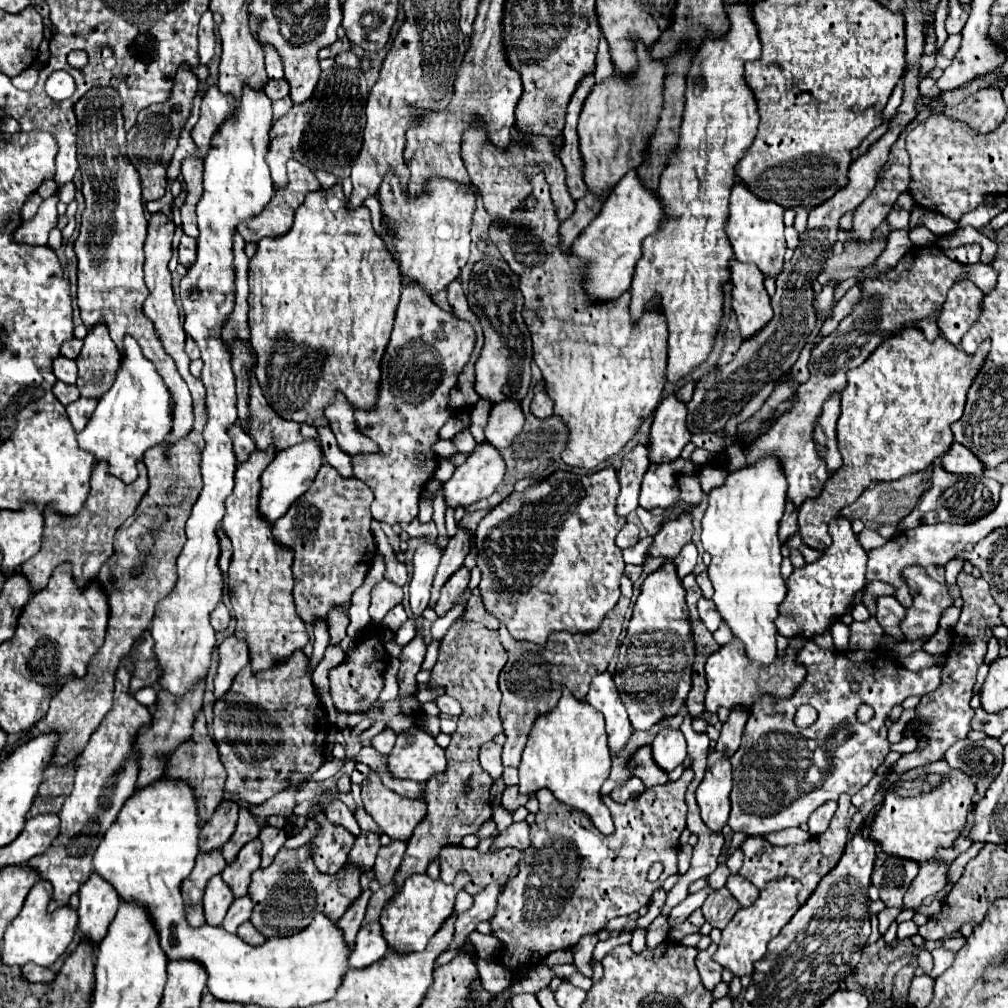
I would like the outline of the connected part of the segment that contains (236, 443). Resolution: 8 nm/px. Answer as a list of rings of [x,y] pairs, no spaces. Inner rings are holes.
[[[237,424],[237,426],[231,426],[229,430],[229,438],[233,440],[233,450],[237,454],[237,460],[245,460],[253,450],[255,450],[255,444],[251,442],[251,438],[247,434],[243,434],[243,428]]]

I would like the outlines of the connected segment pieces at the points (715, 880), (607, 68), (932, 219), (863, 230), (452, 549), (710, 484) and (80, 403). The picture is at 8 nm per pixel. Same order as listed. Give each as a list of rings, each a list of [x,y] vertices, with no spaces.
[[[721,862],[721,864],[717,866],[717,870],[709,876],[709,884],[711,884],[715,890],[723,888],[723,886],[725,886],[725,882],[727,882],[727,876],[729,876],[729,874],[731,874],[731,872],[729,872],[727,864],[725,864],[725,862]]]
[[[601,34],[601,40],[599,40],[599,52],[597,52],[597,58],[595,58],[595,80],[601,82],[607,78],[607,74],[611,76],[613,74],[613,62],[609,58],[609,46],[607,46],[607,40],[603,38]]]
[[[915,206],[911,210],[911,224],[909,224],[909,228],[917,226],[917,224],[925,224],[937,236],[945,236],[945,234],[951,234],[953,230],[957,230],[957,222],[949,220],[947,216],[943,216],[939,212],[921,212],[919,206]]]
[[[901,134],[899,140],[893,144],[885,170],[879,174],[879,182],[871,196],[855,210],[855,220],[851,228],[853,240],[869,240],[871,232],[887,218],[893,210],[895,200],[899,194],[907,192],[909,188],[909,154],[905,150],[905,136]]]
[[[457,526],[457,534],[453,538],[449,538],[449,544],[443,552],[443,558],[439,562],[435,580],[433,580],[433,588],[431,588],[431,600],[429,606],[433,608],[437,598],[439,598],[439,590],[443,586],[443,582],[447,582],[447,578],[463,564],[467,552],[469,552],[469,540],[471,540],[471,532],[465,526]]]
[[[705,466],[705,468],[701,468],[701,488],[705,492],[709,492],[711,488],[721,486],[725,476],[727,476],[727,472],[723,472],[723,468],[719,468],[719,466]]]
[[[83,396],[67,406],[67,414],[69,414],[71,424],[75,426],[77,432],[81,432],[85,428],[85,424],[87,424],[91,412],[95,410],[95,406],[97,406],[95,398],[83,398]]]

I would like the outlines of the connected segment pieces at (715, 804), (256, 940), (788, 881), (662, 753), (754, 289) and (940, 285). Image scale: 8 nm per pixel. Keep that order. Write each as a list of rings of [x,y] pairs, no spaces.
[[[717,750],[709,754],[707,772],[703,782],[697,788],[697,804],[701,808],[703,822],[719,832],[729,818],[729,792],[733,786],[731,776],[731,760],[727,754],[719,754]]]
[[[243,922],[237,930],[237,936],[251,946],[259,946],[265,942],[265,936],[259,930],[255,930],[255,926],[251,926],[251,922]]]
[[[791,876],[771,880],[761,890],[759,898],[747,908],[739,908],[737,914],[731,918],[731,922],[721,930],[719,950],[715,952],[713,960],[719,962],[723,968],[729,968],[735,976],[751,976],[753,974],[753,964],[757,960],[761,960],[767,952],[767,942],[773,936],[777,936],[781,932],[781,928],[799,910],[797,892],[799,892],[799,880],[795,880]]]
[[[665,726],[657,738],[653,740],[653,758],[655,762],[671,772],[675,766],[683,764],[687,756],[687,742],[685,742],[685,736],[679,728],[669,728]]]
[[[735,260],[729,264],[729,274],[733,286],[731,308],[737,316],[743,338],[751,338],[773,316],[769,294],[763,286],[763,274],[759,274],[757,266]]]
[[[937,246],[911,248],[897,262],[897,266],[879,274],[877,278],[861,280],[861,286],[863,286],[861,300],[853,306],[851,314],[839,322],[837,330],[831,332],[825,340],[821,340],[813,350],[811,362],[809,362],[809,380],[797,386],[795,400],[791,402],[791,410],[783,412],[769,426],[769,430],[761,438],[757,438],[751,448],[747,448],[745,456],[737,456],[735,460],[729,460],[727,472],[737,470],[745,464],[753,464],[757,458],[763,458],[767,452],[775,452],[781,458],[783,472],[789,482],[787,498],[791,498],[795,506],[801,506],[807,498],[819,496],[829,476],[823,458],[819,458],[819,446],[815,446],[815,438],[813,438],[815,422],[819,420],[823,404],[827,402],[827,398],[831,398],[831,394],[841,392],[847,386],[845,372],[863,364],[867,356],[877,346],[881,346],[885,338],[895,334],[905,324],[913,324],[929,316],[939,316],[945,300],[931,300],[931,298],[947,298],[949,288],[961,276],[975,282],[983,292],[989,292],[995,288],[995,270],[991,270],[991,266],[983,262],[977,262],[975,266],[959,266],[959,262],[947,258]]]

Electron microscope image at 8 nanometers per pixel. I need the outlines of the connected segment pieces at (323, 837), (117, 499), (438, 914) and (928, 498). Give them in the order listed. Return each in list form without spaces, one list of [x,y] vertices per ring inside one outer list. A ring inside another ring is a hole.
[[[313,808],[309,818],[317,820],[321,824],[321,832],[311,840],[315,866],[321,872],[335,874],[343,866],[343,862],[347,860],[347,854],[349,854],[349,850],[351,850],[351,846],[355,842],[355,836],[351,832],[347,832],[343,826],[331,824],[319,812],[319,808]]]
[[[97,462],[93,468],[93,474],[91,474],[89,498],[85,500],[83,508],[75,516],[63,516],[53,506],[47,506],[43,510],[45,548],[21,566],[23,574],[29,578],[35,592],[47,586],[47,580],[49,580],[53,568],[61,562],[73,564],[73,574],[75,574],[75,580],[79,582],[79,586],[83,586],[83,582],[89,582],[91,578],[97,576],[101,564],[111,556],[113,536],[115,536],[117,528],[135,512],[137,504],[141,502],[141,498],[145,496],[147,488],[149,488],[145,464],[139,462],[137,470],[139,470],[137,480],[131,484],[125,484],[125,482],[119,482],[115,476],[107,474],[107,466],[103,466],[103,462]],[[47,550],[51,550],[51,552],[47,552]]]
[[[413,874],[403,884],[403,890],[395,892],[387,904],[383,906],[379,924],[383,926],[383,936],[387,944],[397,952],[423,950],[429,938],[439,930],[443,920],[453,912],[455,896],[463,888],[465,874],[457,874],[453,884],[445,884],[443,880],[433,880],[427,874]]]
[[[941,466],[933,470],[933,484],[931,488],[919,498],[919,506],[911,510],[907,518],[899,524],[899,530],[909,530],[919,524],[935,524],[935,522],[953,522],[953,524],[967,524],[983,518],[989,514],[999,502],[1001,484],[991,478],[977,478],[977,476],[957,476],[945,472]]]

